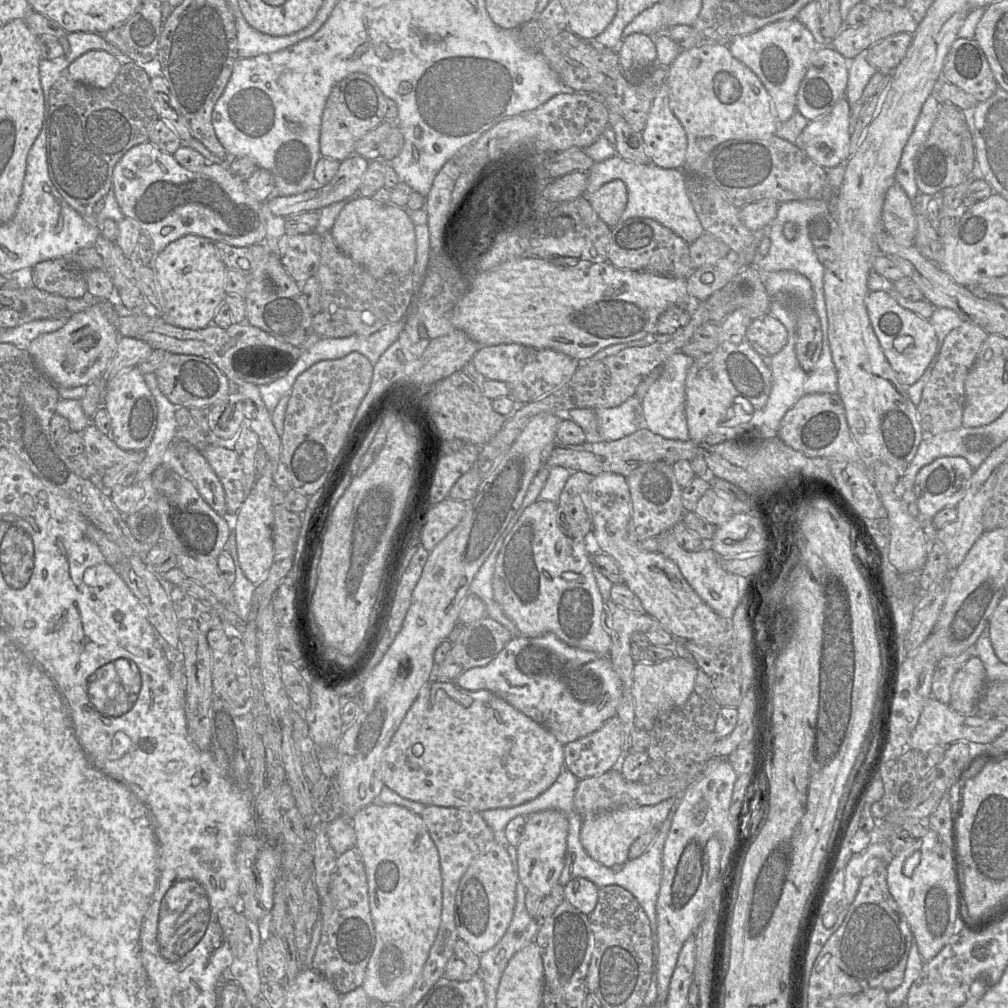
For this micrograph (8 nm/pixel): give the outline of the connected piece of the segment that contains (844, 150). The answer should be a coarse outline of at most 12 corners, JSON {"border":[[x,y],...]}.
{"border":[[842,97],[797,144],[825,169],[849,158],[851,107]]}

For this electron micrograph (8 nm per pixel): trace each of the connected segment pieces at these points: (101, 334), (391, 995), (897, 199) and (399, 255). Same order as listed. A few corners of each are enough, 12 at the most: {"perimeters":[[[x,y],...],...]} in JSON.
{"perimeters":[[[101,305],[27,351],[57,387],[102,378],[119,337]],[[371,803],[352,818],[375,946],[362,988],[401,1002],[442,910],[420,815]],[[897,183],[887,190],[882,227],[913,245],[913,201]],[[361,196],[330,231],[374,277],[411,273],[414,225],[405,207]]]}

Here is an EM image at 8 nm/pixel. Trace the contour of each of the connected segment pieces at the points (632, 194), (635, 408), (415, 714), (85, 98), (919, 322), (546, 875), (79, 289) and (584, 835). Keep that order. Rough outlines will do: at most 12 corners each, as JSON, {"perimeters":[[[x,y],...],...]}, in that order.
{"perimeters":[[[601,135],[586,193],[627,187],[620,221],[650,218],[687,244],[704,229],[681,169],[621,158]],[[635,396],[612,408],[594,409],[605,441],[619,440],[642,424]],[[431,671],[382,779],[424,805],[536,798],[564,745]],[[145,69],[49,92],[49,176],[92,226],[160,119]],[[884,290],[866,307],[900,382],[914,384],[936,352],[931,321]],[[535,812],[517,850],[526,890],[547,896],[565,864],[569,822]],[[73,257],[37,263],[32,285],[65,298],[86,295],[86,271]],[[679,798],[584,817],[583,848],[606,867],[660,828]]]}

